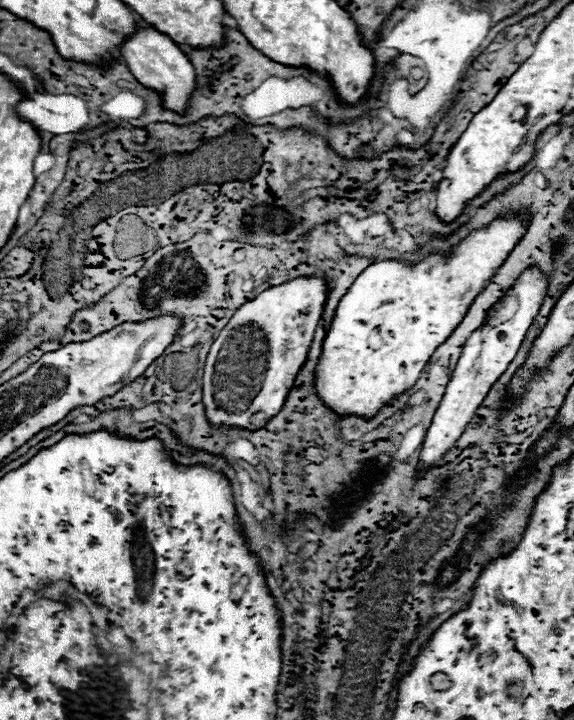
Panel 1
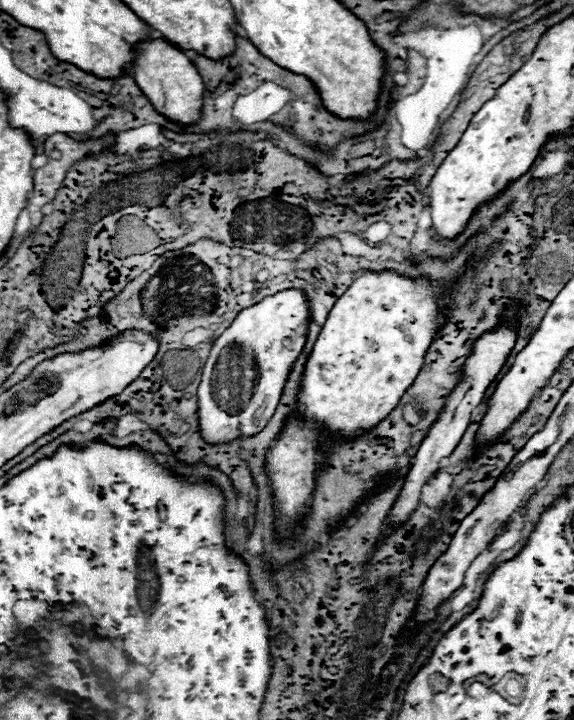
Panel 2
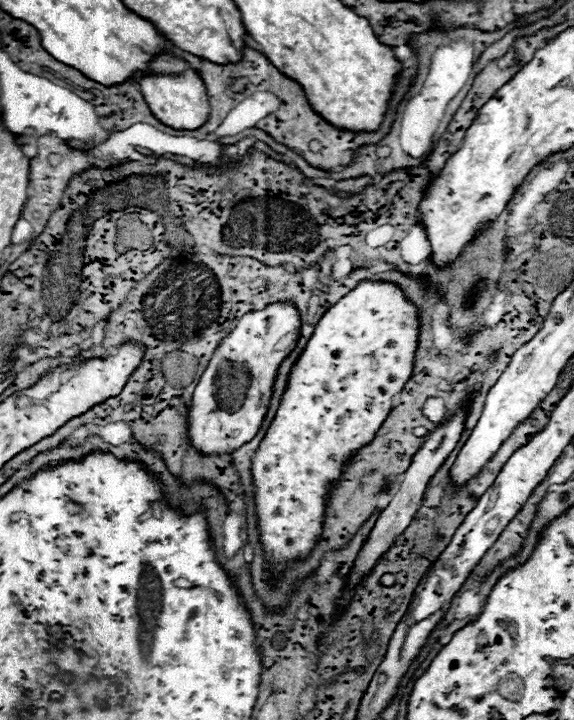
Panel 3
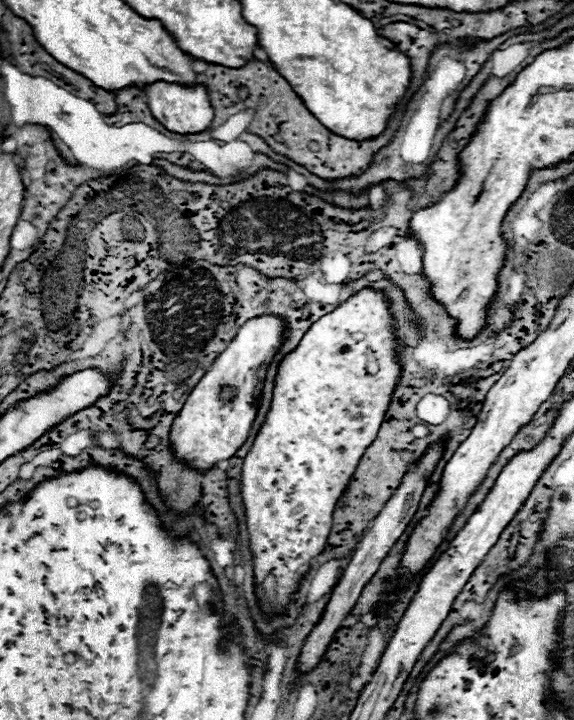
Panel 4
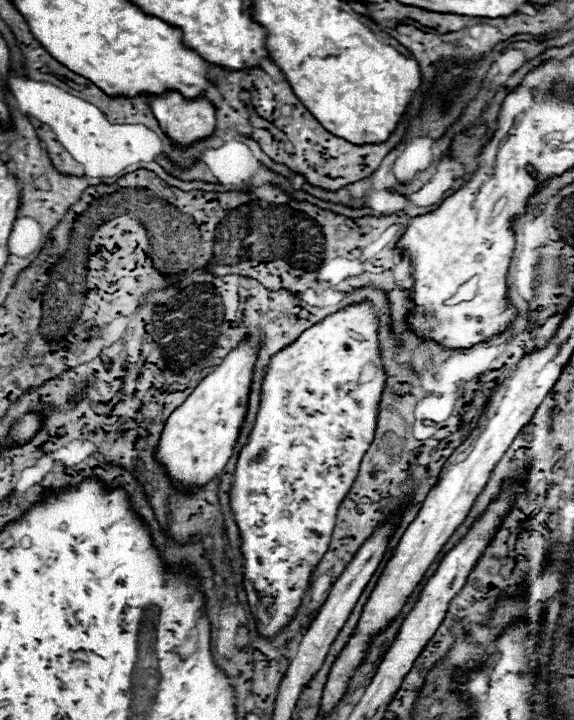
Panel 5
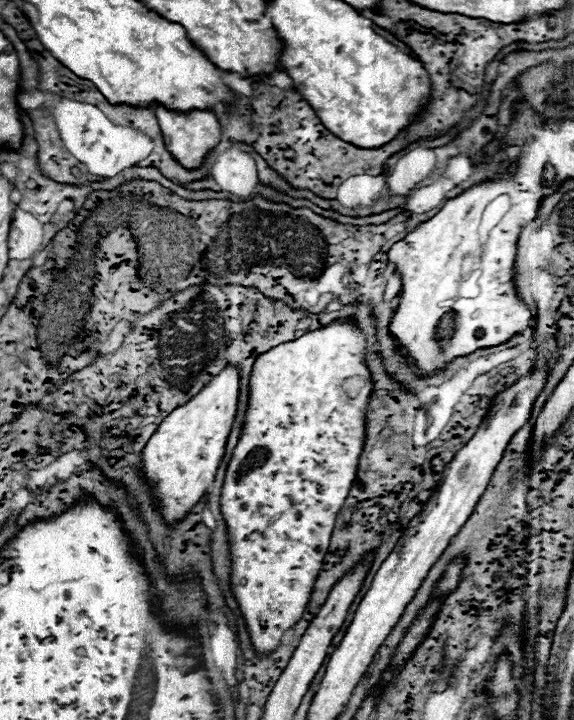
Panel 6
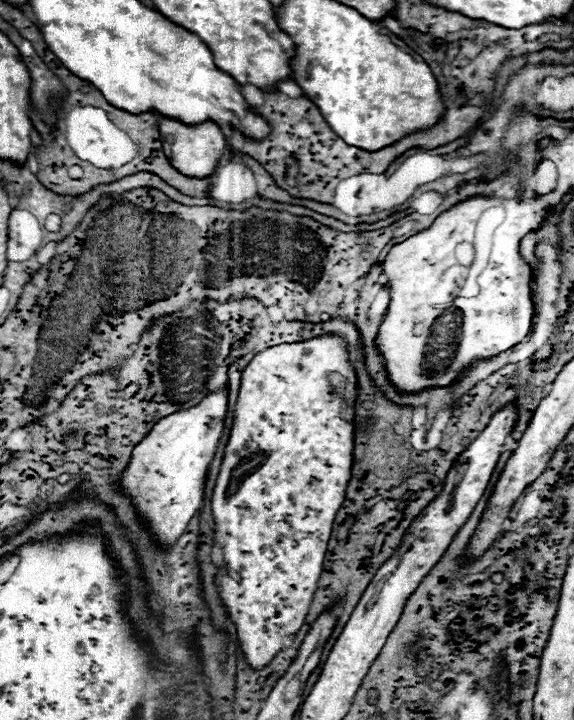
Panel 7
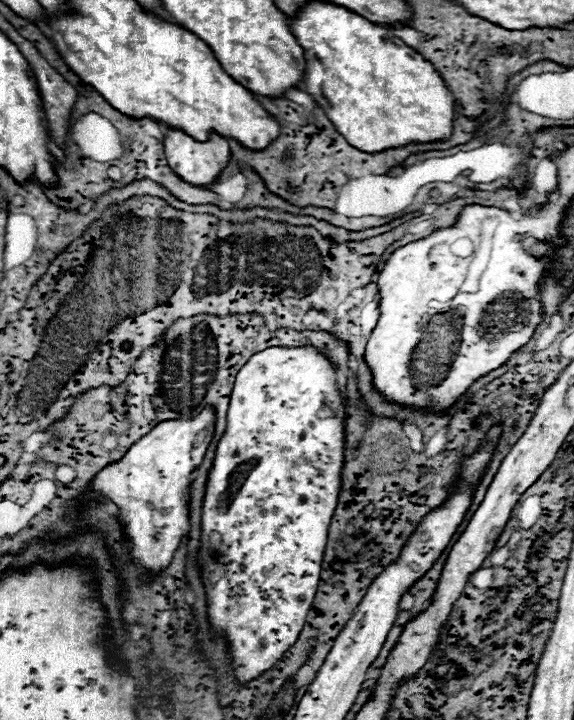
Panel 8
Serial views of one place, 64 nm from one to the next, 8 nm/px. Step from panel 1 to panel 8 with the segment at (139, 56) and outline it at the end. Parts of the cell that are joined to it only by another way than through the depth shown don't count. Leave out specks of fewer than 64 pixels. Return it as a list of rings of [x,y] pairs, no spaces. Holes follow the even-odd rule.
[[[164,126],[164,152],[166,152],[168,166],[174,170],[174,174],[180,176],[184,182],[198,186],[198,188],[214,186],[214,182],[222,176],[222,172],[226,170],[228,160],[230,160],[228,142],[224,138],[220,138],[218,134],[212,134],[208,142],[196,142],[182,130],[172,130],[166,126]]]

